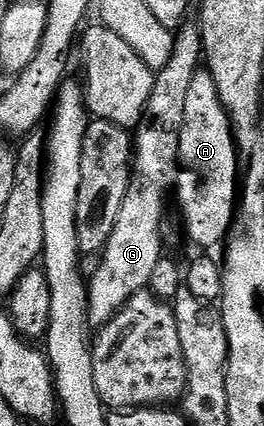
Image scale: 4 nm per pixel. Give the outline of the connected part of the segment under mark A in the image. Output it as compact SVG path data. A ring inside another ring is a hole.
M200 69L189 85L178 139L178 159L181 170L176 179L175 198L188 237L205 249L222 246L230 234L237 210L238 148L216 82L206 69Z

